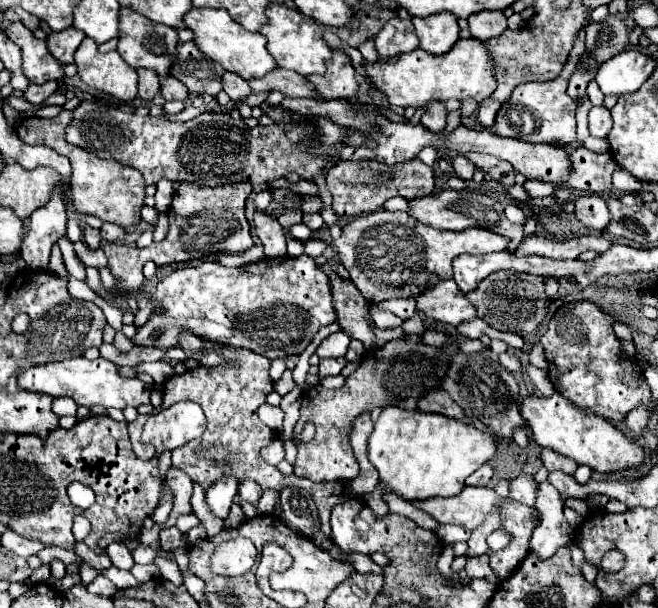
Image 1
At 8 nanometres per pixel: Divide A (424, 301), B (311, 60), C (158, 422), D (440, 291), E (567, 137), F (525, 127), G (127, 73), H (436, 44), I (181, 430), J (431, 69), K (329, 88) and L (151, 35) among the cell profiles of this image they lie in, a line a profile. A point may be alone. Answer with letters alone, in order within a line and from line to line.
A D
B
C I
E F
G
H
J
K
L

